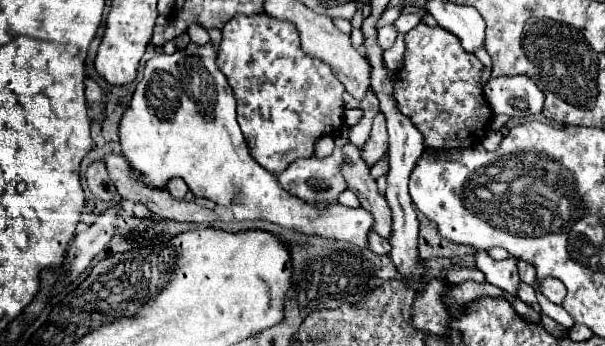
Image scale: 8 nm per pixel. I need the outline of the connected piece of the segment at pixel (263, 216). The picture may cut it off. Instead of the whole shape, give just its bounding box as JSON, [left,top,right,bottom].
[118,44,372,248]

